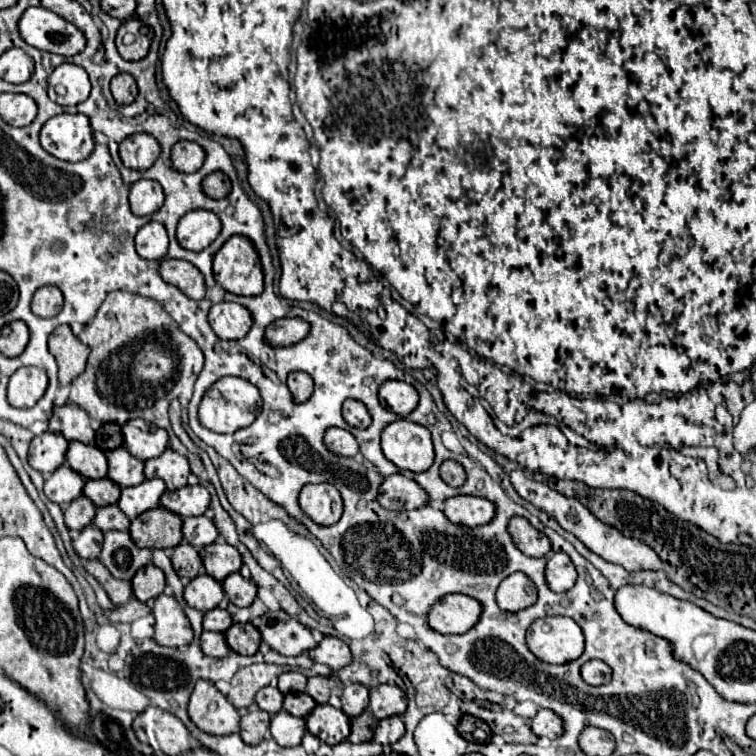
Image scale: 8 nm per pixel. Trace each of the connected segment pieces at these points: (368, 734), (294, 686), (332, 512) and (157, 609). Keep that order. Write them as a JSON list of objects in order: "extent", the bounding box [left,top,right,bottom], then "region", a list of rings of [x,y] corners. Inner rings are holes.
[{"extent":[349,711,377,743],"region":[[[363,711],[363,715],[351,719],[351,735],[349,735],[349,741],[351,743],[371,741],[373,739],[373,733],[375,733],[375,727],[377,727],[377,719],[369,711]]]},{"extent":[279,671,307,695],"region":[[[289,671],[289,673],[283,673],[279,677],[279,691],[283,695],[287,695],[287,693],[301,693],[301,691],[305,691],[305,683],[307,683],[307,677],[303,673]]]},{"extent":[299,483,343,525],"region":[[[329,483],[305,485],[299,493],[301,511],[317,525],[333,525],[341,519],[343,499],[339,491]]]},{"extent":[151,595,193,647],"region":[[[159,595],[151,609],[155,617],[155,643],[163,647],[183,647],[193,641],[193,631],[175,597]]]}]

